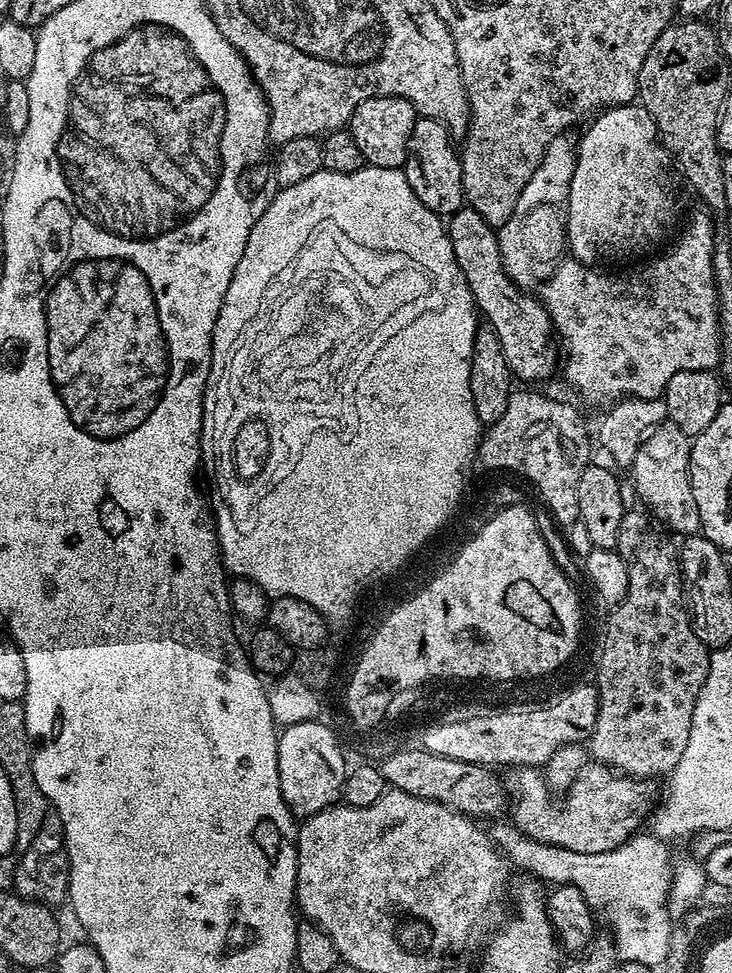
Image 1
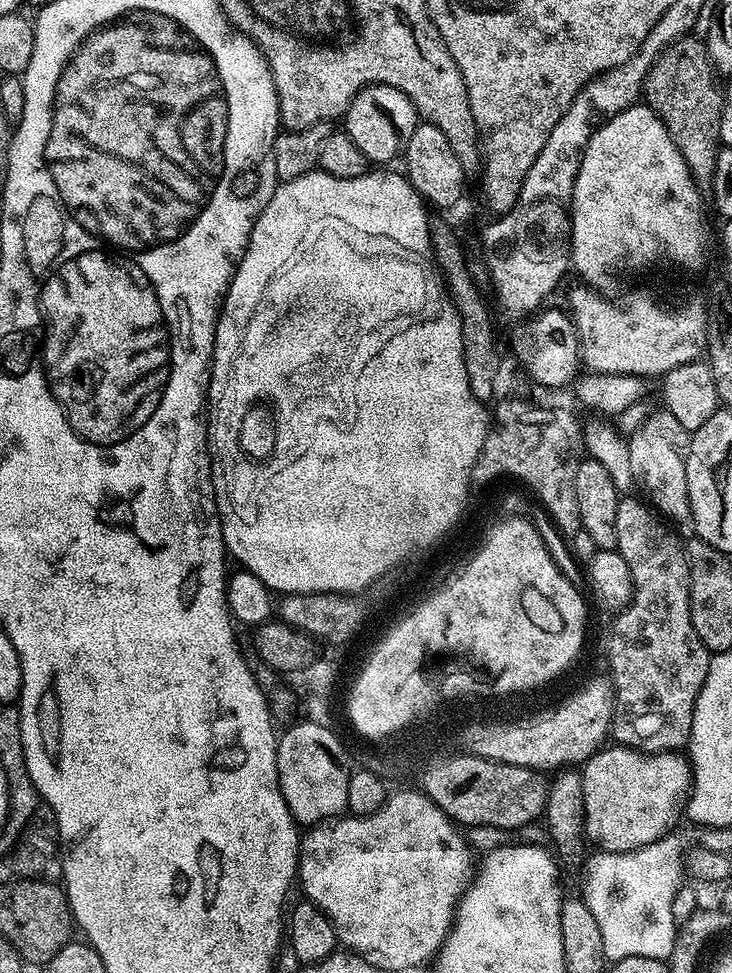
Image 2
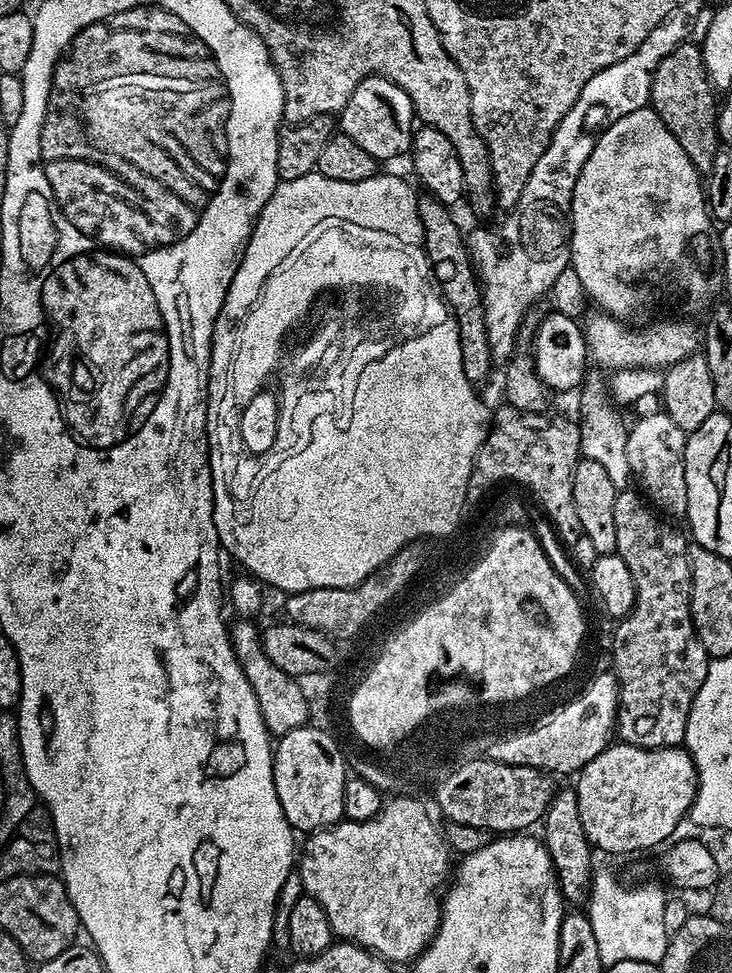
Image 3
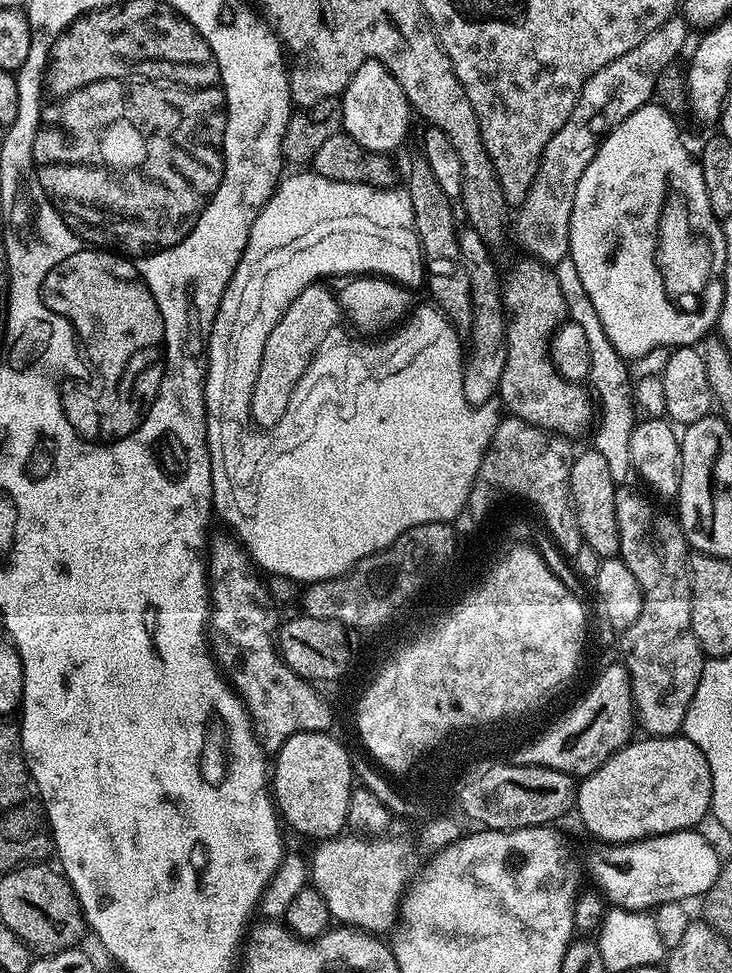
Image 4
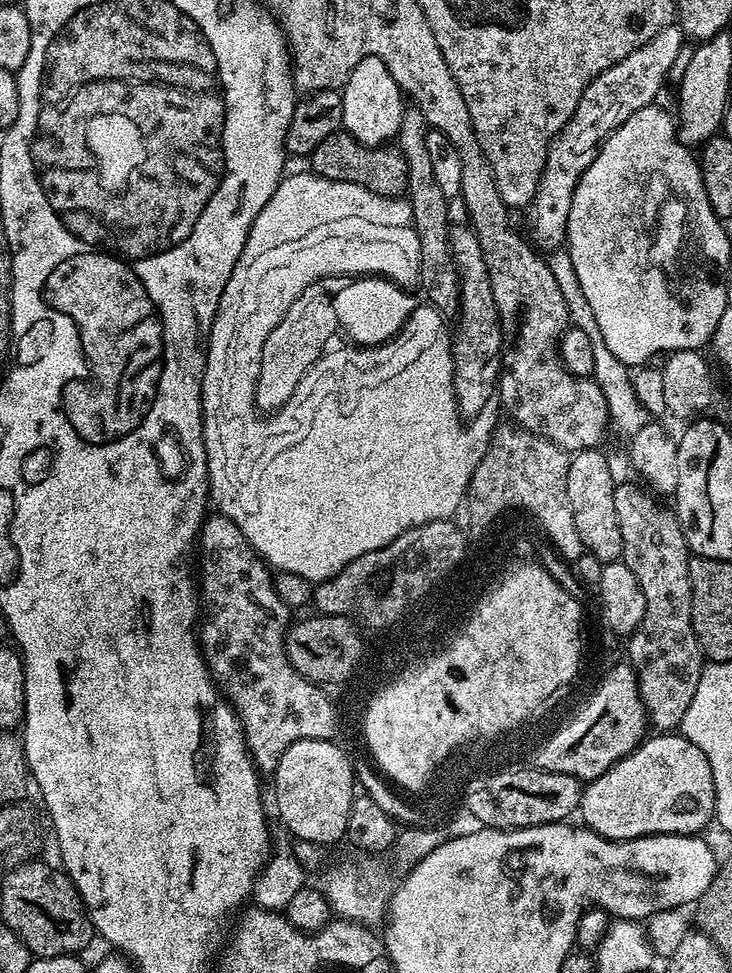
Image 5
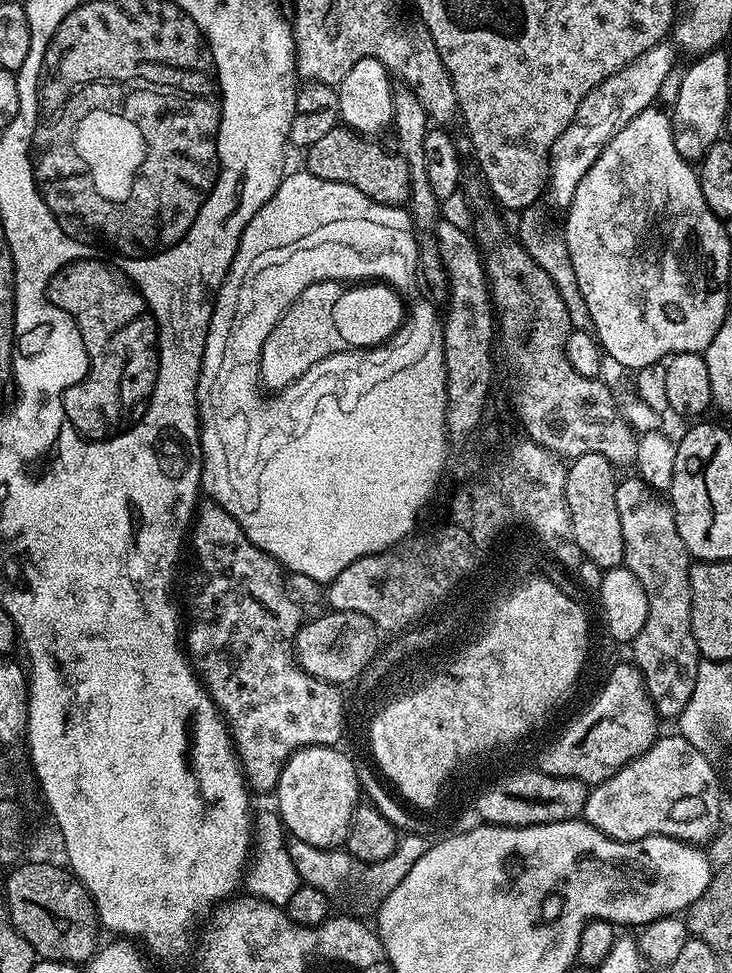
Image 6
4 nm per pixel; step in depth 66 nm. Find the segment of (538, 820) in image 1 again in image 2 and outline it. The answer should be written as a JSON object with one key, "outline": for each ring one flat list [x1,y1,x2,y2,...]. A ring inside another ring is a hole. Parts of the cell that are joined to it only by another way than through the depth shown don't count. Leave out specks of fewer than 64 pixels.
{"outline":[[601,747,582,765,584,834,602,852,638,850,671,832,681,819,694,782,690,764,675,752,643,754,633,748,608,747]]}

